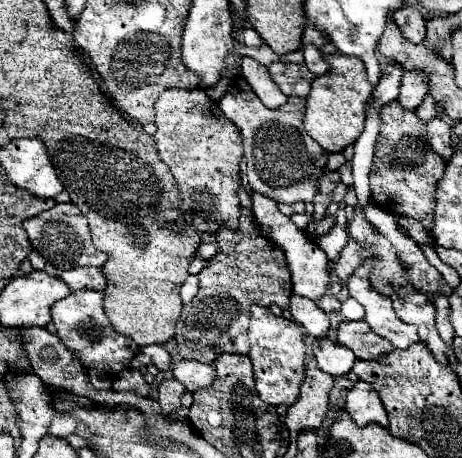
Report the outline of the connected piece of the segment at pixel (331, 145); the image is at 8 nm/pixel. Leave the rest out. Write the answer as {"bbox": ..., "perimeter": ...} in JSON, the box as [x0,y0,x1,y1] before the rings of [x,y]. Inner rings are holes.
{"bbox":[305,54,373,152],"perimeter":[[[331,54],[325,56],[329,64],[329,72],[317,76],[311,82],[311,92],[307,96],[307,112],[305,112],[305,130],[307,134],[319,142],[319,146],[327,152],[341,152],[345,146],[353,144],[359,132],[365,128],[365,100],[373,86],[367,80],[365,64],[355,56]]]}

